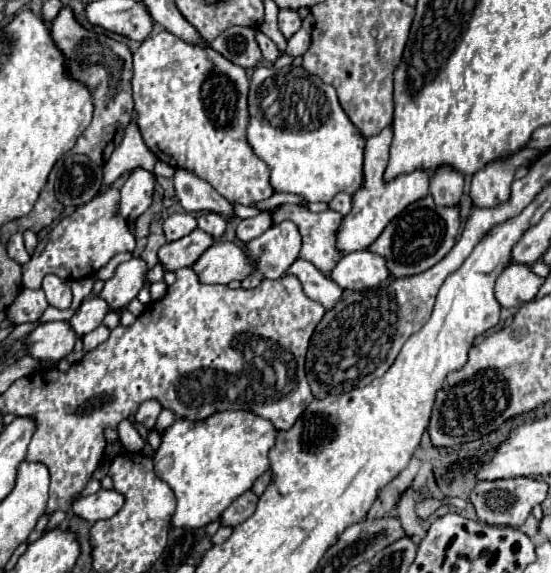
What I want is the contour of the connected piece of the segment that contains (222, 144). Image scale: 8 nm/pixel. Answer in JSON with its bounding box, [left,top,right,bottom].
[133,31,275,207]

